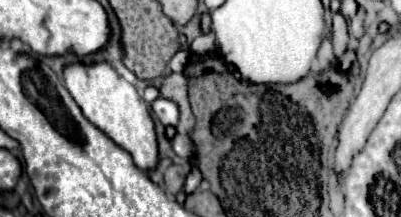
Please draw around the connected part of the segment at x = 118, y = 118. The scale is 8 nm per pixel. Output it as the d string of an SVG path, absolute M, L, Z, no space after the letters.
M99 61L97 65L65 65L63 81L77 105L81 107L83 115L107 137L111 137L119 147L129 151L139 169L147 171L157 165L157 137L153 119L149 115L149 105L139 97L137 89L127 79L117 75L117 71L107 61Z

